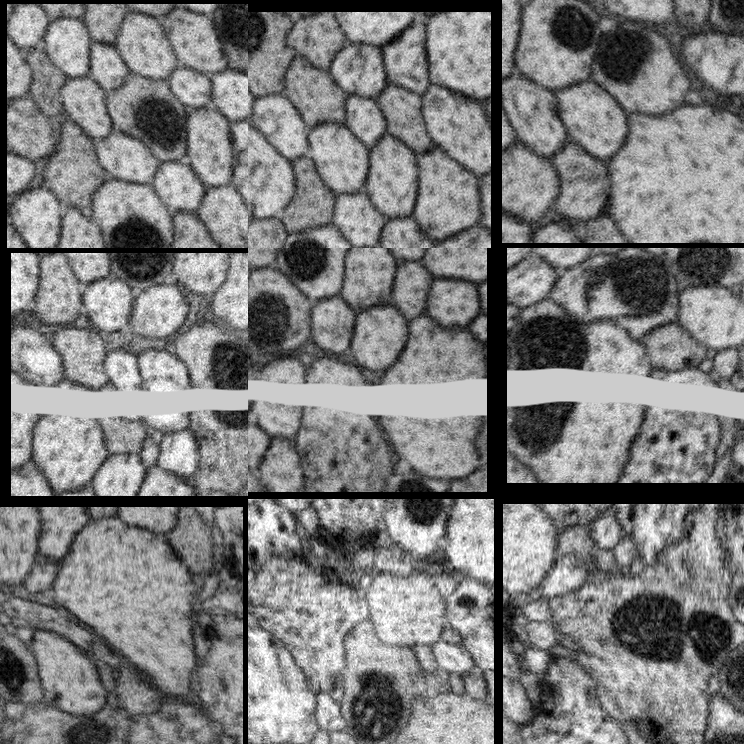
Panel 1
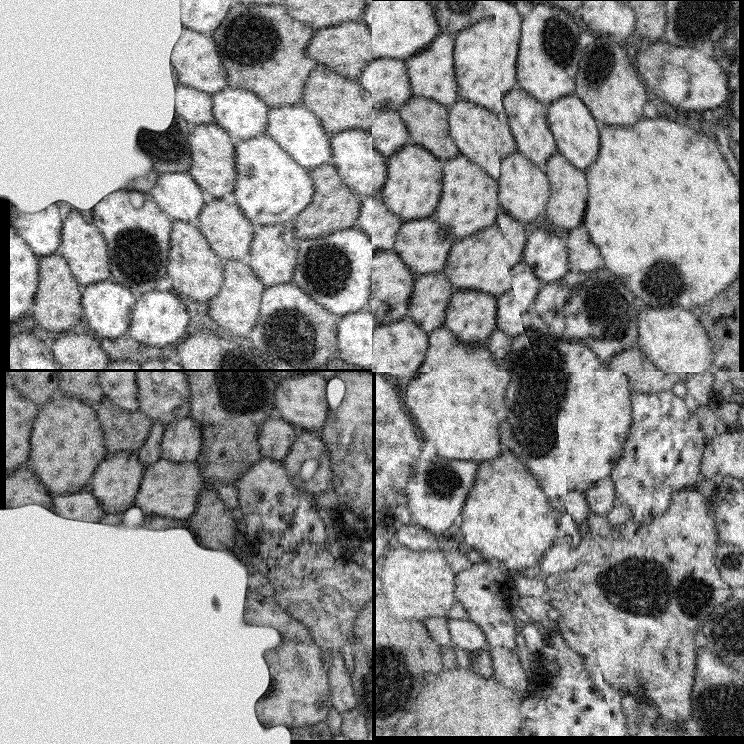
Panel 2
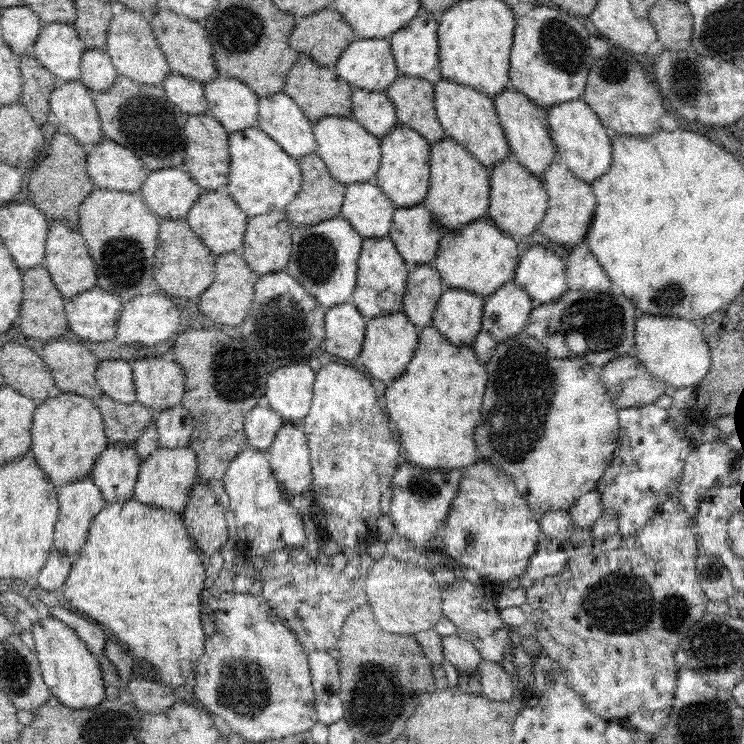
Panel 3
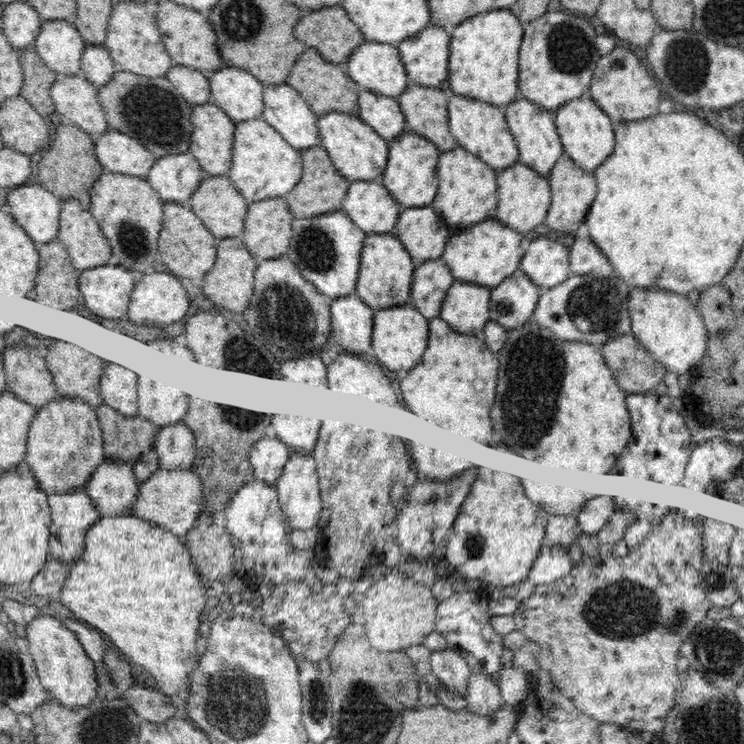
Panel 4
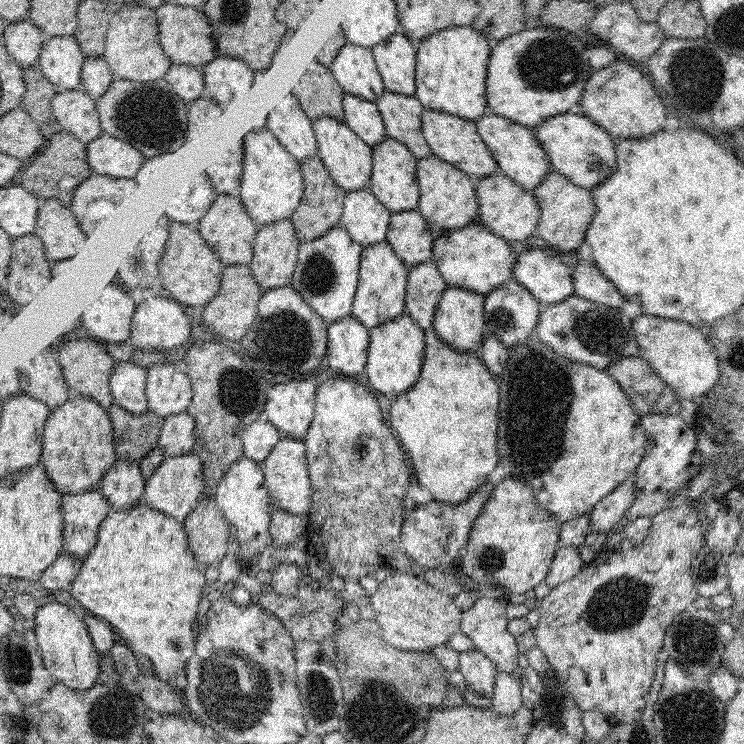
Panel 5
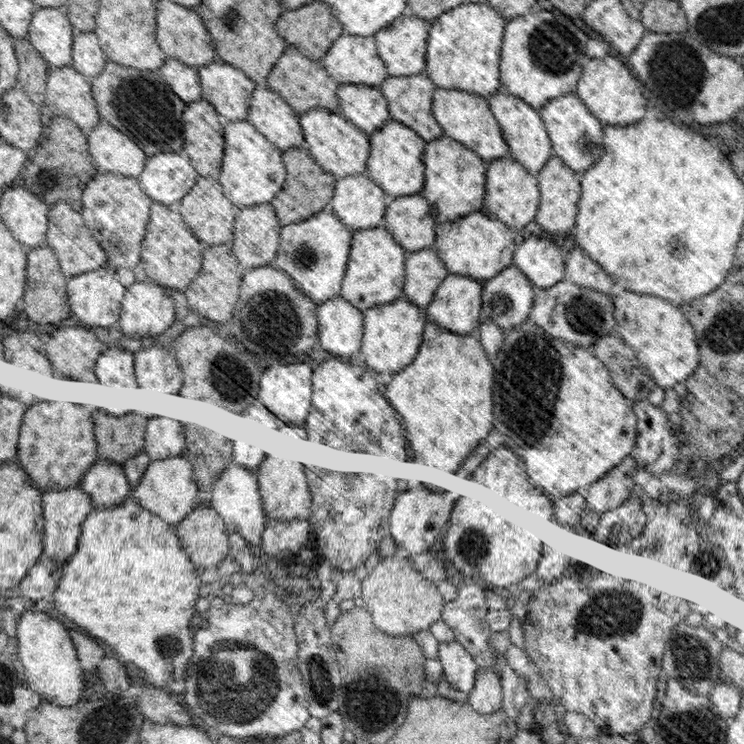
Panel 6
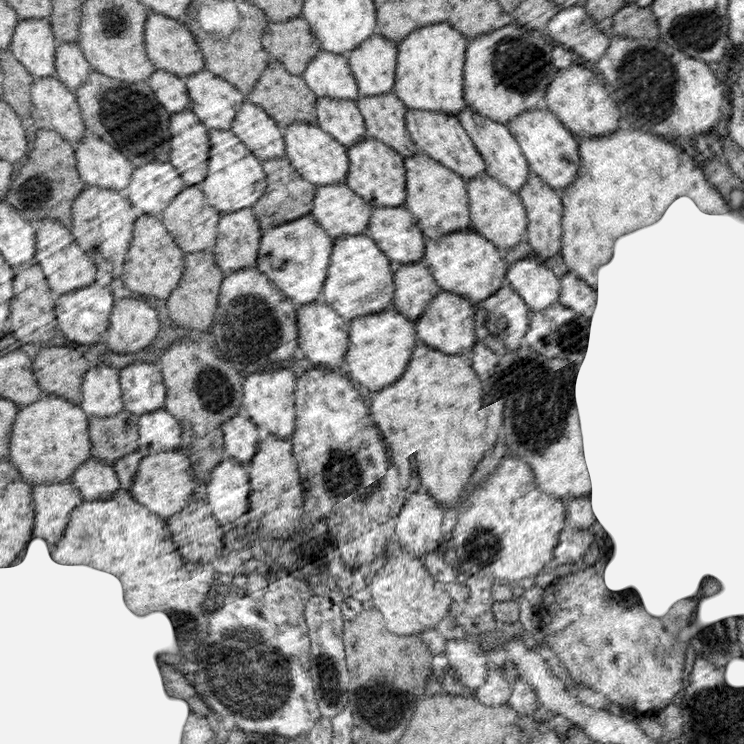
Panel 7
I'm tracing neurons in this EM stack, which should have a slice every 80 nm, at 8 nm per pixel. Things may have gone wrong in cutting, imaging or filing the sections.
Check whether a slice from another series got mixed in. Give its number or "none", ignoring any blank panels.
none

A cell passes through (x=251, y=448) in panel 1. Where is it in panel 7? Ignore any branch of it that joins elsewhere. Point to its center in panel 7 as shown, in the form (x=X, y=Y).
(x=242, y=440)

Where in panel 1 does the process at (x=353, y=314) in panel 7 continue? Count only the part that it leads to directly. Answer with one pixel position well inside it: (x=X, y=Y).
(x=371, y=269)

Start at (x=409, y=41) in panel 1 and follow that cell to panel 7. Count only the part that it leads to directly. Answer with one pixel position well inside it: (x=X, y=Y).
(x=375, y=64)

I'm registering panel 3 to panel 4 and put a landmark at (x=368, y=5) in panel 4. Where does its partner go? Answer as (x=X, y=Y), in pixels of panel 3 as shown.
(x=354, y=3)

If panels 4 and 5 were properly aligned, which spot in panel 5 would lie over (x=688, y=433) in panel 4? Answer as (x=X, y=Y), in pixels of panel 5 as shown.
(x=703, y=447)

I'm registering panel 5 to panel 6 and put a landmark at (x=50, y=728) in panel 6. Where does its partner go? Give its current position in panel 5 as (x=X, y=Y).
(x=65, y=708)

